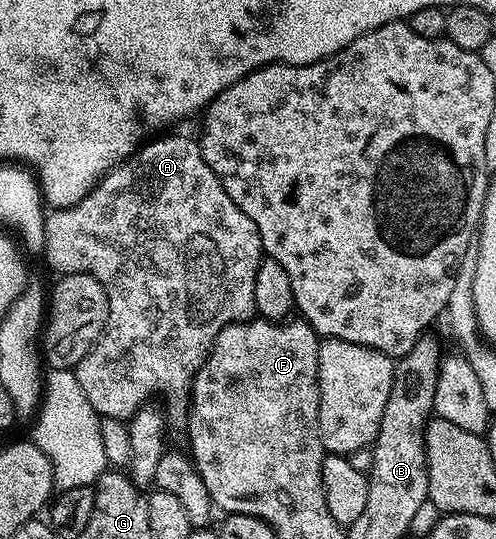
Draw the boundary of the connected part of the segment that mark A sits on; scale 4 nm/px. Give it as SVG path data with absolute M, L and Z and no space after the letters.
M172 134L169 138L160 138L157 142L141 145L137 153L133 154L120 165L108 171L103 178L97 182L96 187L87 194L78 204L56 208L45 217L42 229L42 254L48 257L48 262L54 269L65 274L89 274L98 280L108 292L108 319L104 330L100 333L100 339L93 344L92 350L74 367L74 373L78 384L82 384L82 392L86 392L86 400L95 408L101 418L133 418L145 404L151 403L155 394L164 394L168 401L166 414L169 419L183 423L188 416L190 395L192 393L192 382L196 374L202 368L212 352L212 345L222 332L222 328L229 326L231 322L246 322L256 314L254 304L254 282L255 274L258 272L262 259L262 247L258 228L234 200L222 188L218 176L206 164L206 160L200 151L200 143L195 137L183 138L180 134Z

